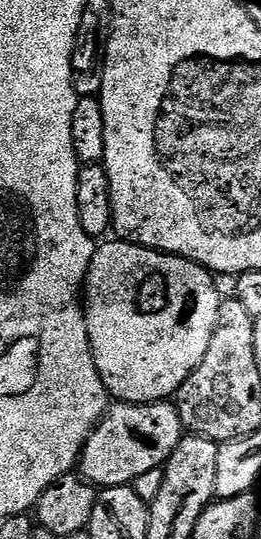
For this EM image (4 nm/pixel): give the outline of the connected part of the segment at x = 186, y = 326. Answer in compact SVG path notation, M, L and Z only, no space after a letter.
M104 241L102 244L96 245L95 255L89 264L85 283L85 313L93 360L97 364L97 372L112 399L136 404L162 402L178 394L181 384L185 384L185 380L195 371L197 364L201 364L201 359L205 357L205 351L209 349L209 340L213 340L213 328L217 328L217 312L221 299L211 271L206 270L204 266L198 266L196 262L190 262L188 258L179 258L175 254L162 254L161 251L151 250L148 246L139 246L135 242L114 241Z

